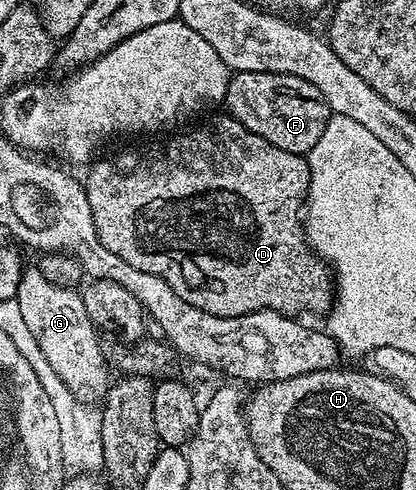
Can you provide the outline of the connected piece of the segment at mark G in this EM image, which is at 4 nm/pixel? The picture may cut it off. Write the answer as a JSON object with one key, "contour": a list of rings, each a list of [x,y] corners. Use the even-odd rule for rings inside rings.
{"contour":[[[26,268],[18,285],[17,300],[29,331],[35,333],[56,376],[83,402],[94,404],[97,398],[98,401],[105,399],[112,385],[112,367],[106,361],[103,339],[84,309],[81,293],[77,289],[57,287],[46,280],[38,268]]]}

